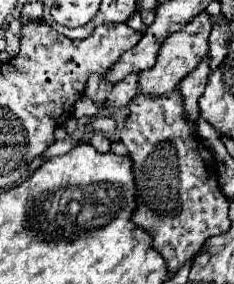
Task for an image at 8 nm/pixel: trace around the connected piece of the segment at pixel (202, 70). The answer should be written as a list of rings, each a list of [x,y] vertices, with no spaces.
[[[206,57],[206,61],[200,63],[198,69],[192,71],[188,77],[184,77],[184,81],[180,81],[180,85],[178,85],[182,101],[184,101],[184,117],[194,123],[198,121],[198,115],[200,115],[198,97],[204,93],[204,87],[206,87],[208,75],[210,75],[208,63],[210,63],[210,59]]]

